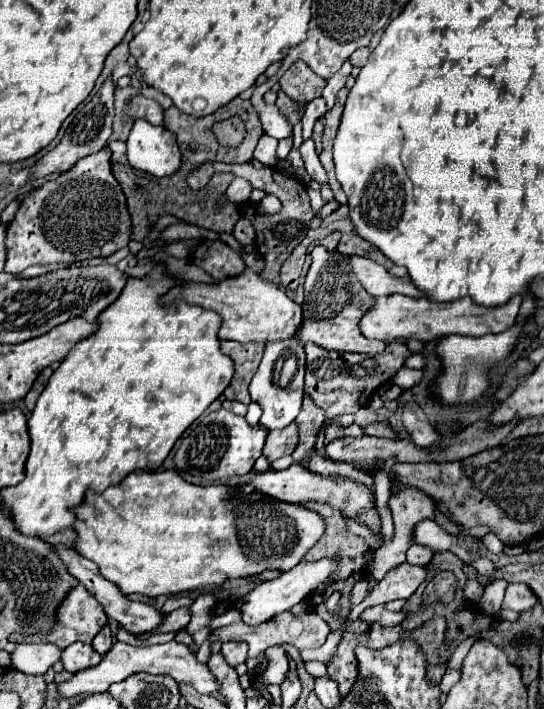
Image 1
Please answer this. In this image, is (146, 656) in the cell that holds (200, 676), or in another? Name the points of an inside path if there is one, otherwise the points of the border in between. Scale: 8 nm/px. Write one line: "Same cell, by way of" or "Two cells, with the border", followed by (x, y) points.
Same cell, by way of (173, 661)

